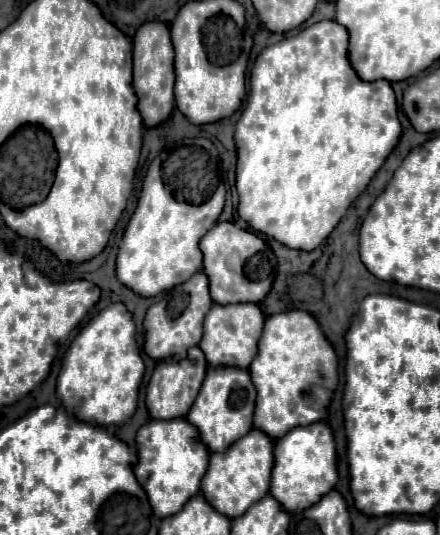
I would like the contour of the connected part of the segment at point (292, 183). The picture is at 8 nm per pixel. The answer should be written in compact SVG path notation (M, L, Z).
M321 20L299 34L291 38L283 38L281 42L267 46L255 60L253 70L251 70L251 90L247 98L247 106L243 110L241 120L237 122L235 128L235 144L237 144L237 192L239 192L239 216L247 220L253 230L263 232L281 244L289 248L301 248L301 250L313 250L317 248L329 234L331 230L339 224L339 220L345 216L347 208L351 202L367 188L375 172L383 166L385 158L391 154L391 150L397 146L399 136L401 136L401 122L397 116L397 98L391 88L391 82L387 80L375 80L375 82L365 82L357 76L349 62L349 32L335 20Z

